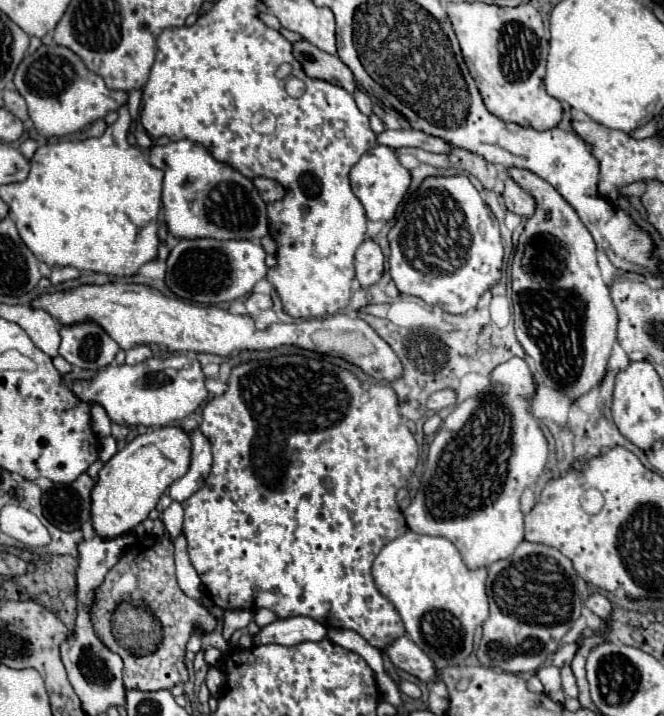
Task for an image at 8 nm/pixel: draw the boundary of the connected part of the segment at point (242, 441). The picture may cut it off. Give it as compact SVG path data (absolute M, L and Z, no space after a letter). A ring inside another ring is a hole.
M279 355L265 361L247 361L237 367L233 367L231 377L227 381L227 391L219 397L213 397L205 409L203 409L203 423L199 427L203 435L209 439L213 447L213 469L205 481L205 485L193 493L187 501L183 501L185 509L185 523L183 523L183 535L189 545L189 559L195 567L207 597L221 609L271 609L277 619L287 619L295 615L313 617L315 621L327 625L327 627L339 627L339 629L351 629L359 633L369 645L383 651L389 647L397 637L405 635L403 621L393 607L389 599L385 599L379 589L375 587L371 565L377 557L377 553L393 539L401 537L407 531L407 523L403 512L397 503L395 495L401 487L409 485L409 479L415 471L419 449L413 439L413 433L407 429L399 415L399 403L397 393L391 385L375 383L369 389L361 387L361 381L349 371L335 363L329 363L325 359L311 359L305 355ZM301 449L307 449L307 457L299 457Z

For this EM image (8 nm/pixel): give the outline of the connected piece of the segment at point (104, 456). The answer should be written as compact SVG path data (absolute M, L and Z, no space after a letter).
M105 437L105 439L101 439L101 451L99 451L99 459L103 461L103 463L107 463L115 453L117 453L119 449L117 449L117 443L115 443L115 439L113 437Z

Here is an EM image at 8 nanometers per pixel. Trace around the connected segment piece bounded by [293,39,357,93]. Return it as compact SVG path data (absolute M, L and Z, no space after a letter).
M301 39L293 43L293 57L301 63L307 77L329 81L333 85L343 87L349 93L357 89L351 69L337 55L329 55L317 49L315 45L307 43L305 39Z

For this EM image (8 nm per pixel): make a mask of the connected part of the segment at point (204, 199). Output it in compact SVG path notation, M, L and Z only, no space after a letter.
M171 141L163 147L155 145L149 153L149 163L157 169L163 169L163 209L169 233L181 239L197 239L197 237L213 237L213 239L261 239L269 233L267 219L267 203L257 193L251 179L237 173L231 165L217 161L209 149L197 145L193 141Z

